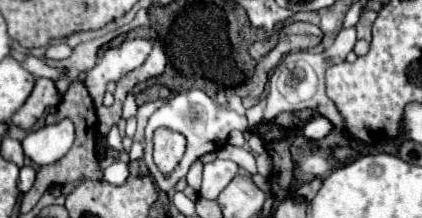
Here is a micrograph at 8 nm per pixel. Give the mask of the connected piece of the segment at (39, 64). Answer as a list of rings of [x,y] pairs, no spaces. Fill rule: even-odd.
[[[27,57],[27,61],[23,61],[23,67],[37,77],[49,77],[49,79],[55,79],[55,75],[61,73],[61,71],[55,71],[53,67],[49,67],[45,63],[45,59],[37,59],[37,57]]]

